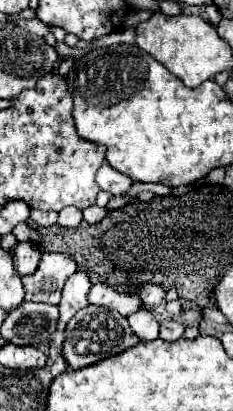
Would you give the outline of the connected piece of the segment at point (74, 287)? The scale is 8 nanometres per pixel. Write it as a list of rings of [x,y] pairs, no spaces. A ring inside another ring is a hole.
[[[76,272],[72,274],[68,280],[66,280],[66,286],[62,290],[62,300],[58,304],[60,308],[60,318],[58,318],[58,332],[50,338],[56,340],[56,336],[62,336],[64,334],[64,328],[66,324],[70,322],[70,318],[84,306],[88,306],[88,300],[86,300],[86,294],[90,290],[90,278],[86,276],[86,272]]]

